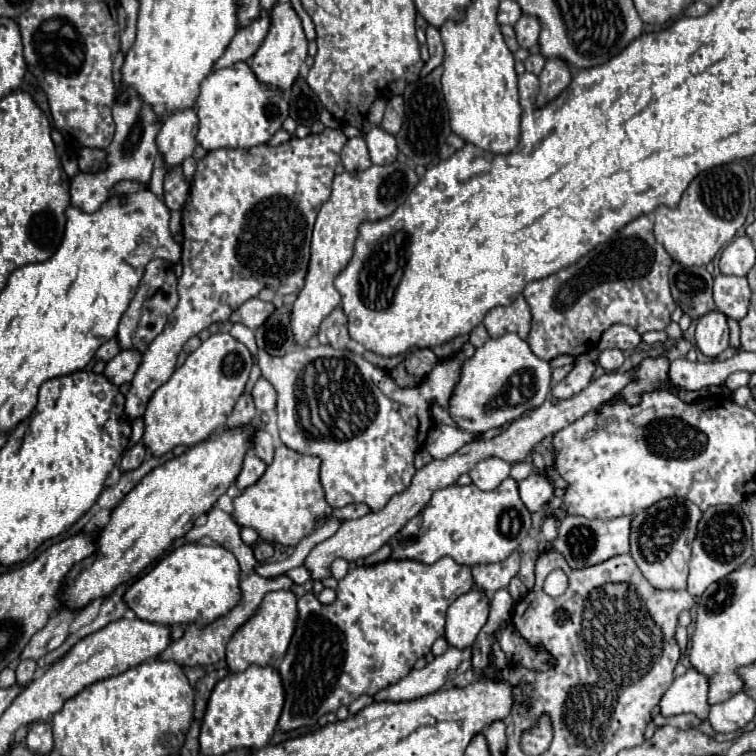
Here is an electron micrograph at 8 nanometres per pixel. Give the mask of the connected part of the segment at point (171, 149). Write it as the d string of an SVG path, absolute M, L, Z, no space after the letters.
M195 107L179 109L163 121L163 127L157 135L157 147L165 155L167 169L181 165L185 157L193 155L193 149L197 145L197 131L199 117Z

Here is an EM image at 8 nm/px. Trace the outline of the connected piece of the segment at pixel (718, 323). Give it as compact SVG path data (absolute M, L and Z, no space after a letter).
M709 311L697 321L697 347L703 355L715 359L729 347L729 325L721 311Z

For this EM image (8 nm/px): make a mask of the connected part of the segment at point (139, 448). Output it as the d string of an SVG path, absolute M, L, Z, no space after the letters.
M135 443L133 447L129 447L129 449L127 449L127 453L121 457L121 463L119 463L121 471L137 469L137 467L143 463L145 453L147 453L147 447L145 447L143 443Z

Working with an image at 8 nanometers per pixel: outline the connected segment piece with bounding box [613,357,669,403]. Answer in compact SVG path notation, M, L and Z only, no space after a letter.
M649 357L639 363L637 377L613 399L625 397L629 403L639 403L641 393L645 391L655 391L659 389L659 381L667 381L667 367L669 359L667 357Z

